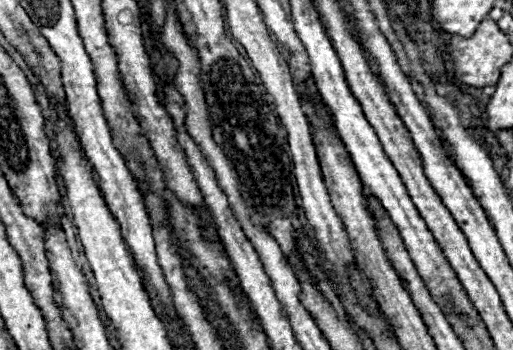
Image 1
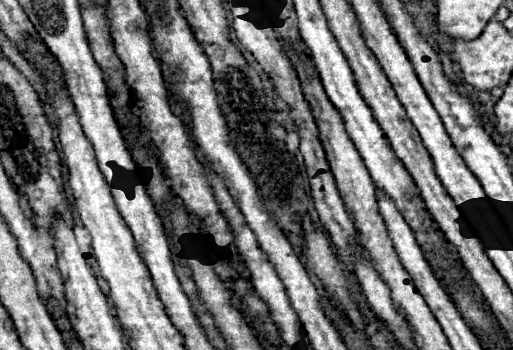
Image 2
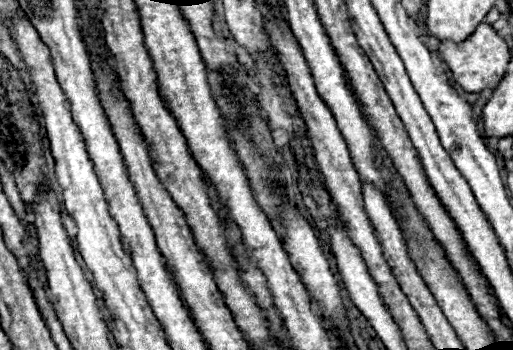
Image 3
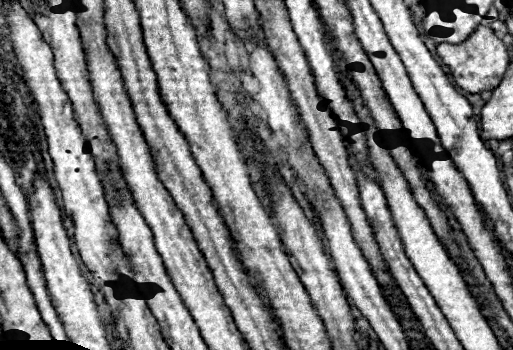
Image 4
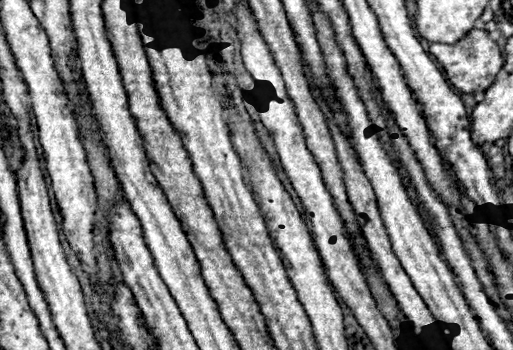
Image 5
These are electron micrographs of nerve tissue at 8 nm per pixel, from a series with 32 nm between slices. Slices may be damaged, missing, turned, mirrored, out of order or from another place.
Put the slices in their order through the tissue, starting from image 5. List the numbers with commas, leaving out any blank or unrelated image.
5, 4, 3, 2, 1

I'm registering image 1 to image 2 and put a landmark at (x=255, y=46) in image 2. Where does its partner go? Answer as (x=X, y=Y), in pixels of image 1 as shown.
(x=246, y=40)

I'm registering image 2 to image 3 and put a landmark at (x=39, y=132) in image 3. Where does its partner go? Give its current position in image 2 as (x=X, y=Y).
(x=50, y=143)

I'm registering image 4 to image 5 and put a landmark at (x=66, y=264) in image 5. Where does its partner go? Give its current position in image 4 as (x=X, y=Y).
(x=77, y=275)

